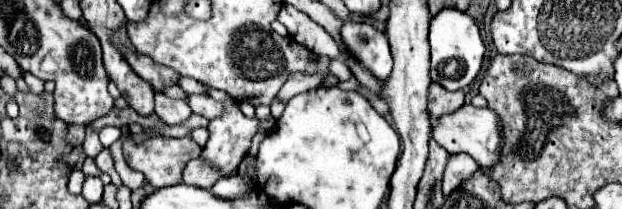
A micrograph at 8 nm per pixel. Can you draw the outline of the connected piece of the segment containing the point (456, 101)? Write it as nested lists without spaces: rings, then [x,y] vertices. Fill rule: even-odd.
[[[432,83],[428,89],[428,111],[434,119],[454,113],[464,105],[464,91],[446,91],[442,85]]]

